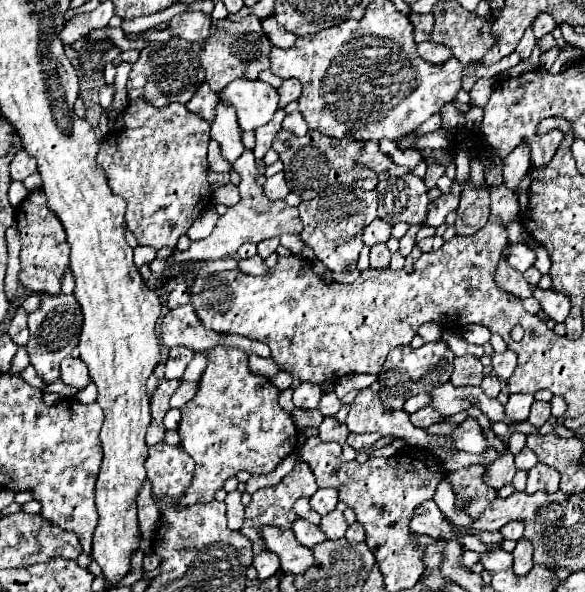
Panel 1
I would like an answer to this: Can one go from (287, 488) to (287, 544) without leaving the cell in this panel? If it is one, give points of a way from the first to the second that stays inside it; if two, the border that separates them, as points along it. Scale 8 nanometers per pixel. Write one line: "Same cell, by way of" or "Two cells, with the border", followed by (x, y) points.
Two cells, with the border (269, 550), (265, 546), (265, 542), (263, 542), (262, 533), (260, 533), (262, 527), (274, 526), (283, 530), (291, 530)

